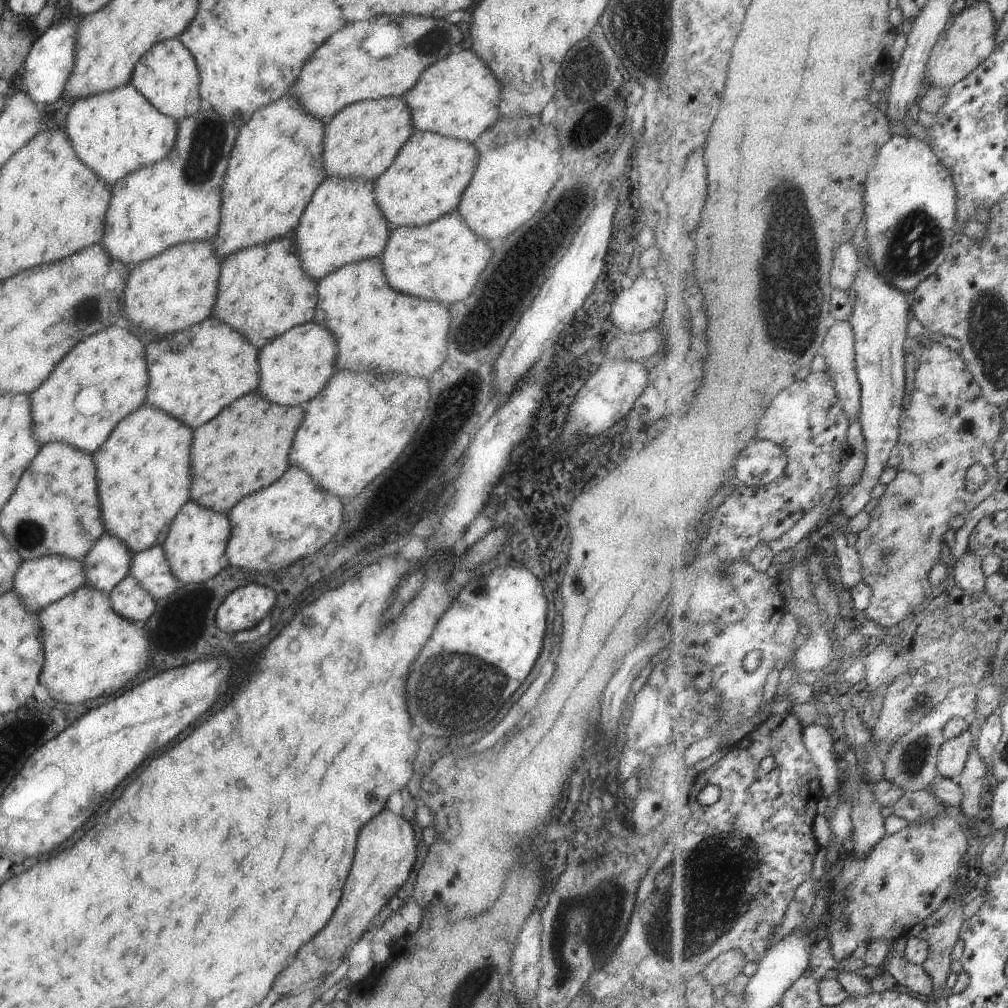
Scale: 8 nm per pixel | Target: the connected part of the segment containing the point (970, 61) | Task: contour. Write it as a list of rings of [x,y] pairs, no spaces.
[[[976,2],[966,6],[958,15],[951,18],[937,44],[931,51],[926,77],[930,86],[943,86],[950,89],[967,78],[978,66],[981,66],[995,50],[996,20],[991,7],[986,2]]]

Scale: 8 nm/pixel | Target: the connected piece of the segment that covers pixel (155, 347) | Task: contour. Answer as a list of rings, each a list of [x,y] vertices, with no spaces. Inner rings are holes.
[[[213,316],[205,318],[197,326],[187,326],[182,331],[166,334],[165,339],[151,341],[145,350],[148,385],[144,402],[167,411],[167,414],[181,420],[185,426],[195,428],[207,422],[223,406],[257,388],[258,348]]]

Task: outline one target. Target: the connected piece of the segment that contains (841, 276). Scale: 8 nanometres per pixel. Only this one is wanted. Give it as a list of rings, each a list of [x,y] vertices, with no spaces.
[[[843,243],[835,253],[831,284],[833,289],[846,291],[852,288],[859,272],[859,256],[853,243]]]

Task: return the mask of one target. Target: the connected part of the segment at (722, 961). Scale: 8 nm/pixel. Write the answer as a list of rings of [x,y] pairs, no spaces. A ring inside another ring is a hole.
[[[731,951],[716,958],[702,972],[702,975],[711,986],[727,986],[743,972],[746,961],[741,951]]]

